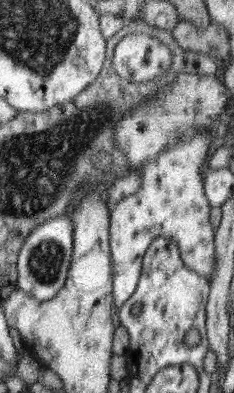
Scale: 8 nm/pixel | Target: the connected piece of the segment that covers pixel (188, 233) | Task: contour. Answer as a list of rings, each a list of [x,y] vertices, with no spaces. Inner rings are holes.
[[[192,128],[172,149],[162,151],[156,159],[136,167],[134,173],[142,178],[134,195],[120,200],[110,211],[109,243],[113,255],[113,294],[116,310],[120,309],[136,290],[144,268],[144,256],[157,238],[176,241],[182,260],[190,270],[204,278],[211,278],[217,266],[217,246],[214,246],[214,228],[210,226],[210,206],[205,194],[205,173],[202,166],[210,144],[208,135],[192,136]]]

